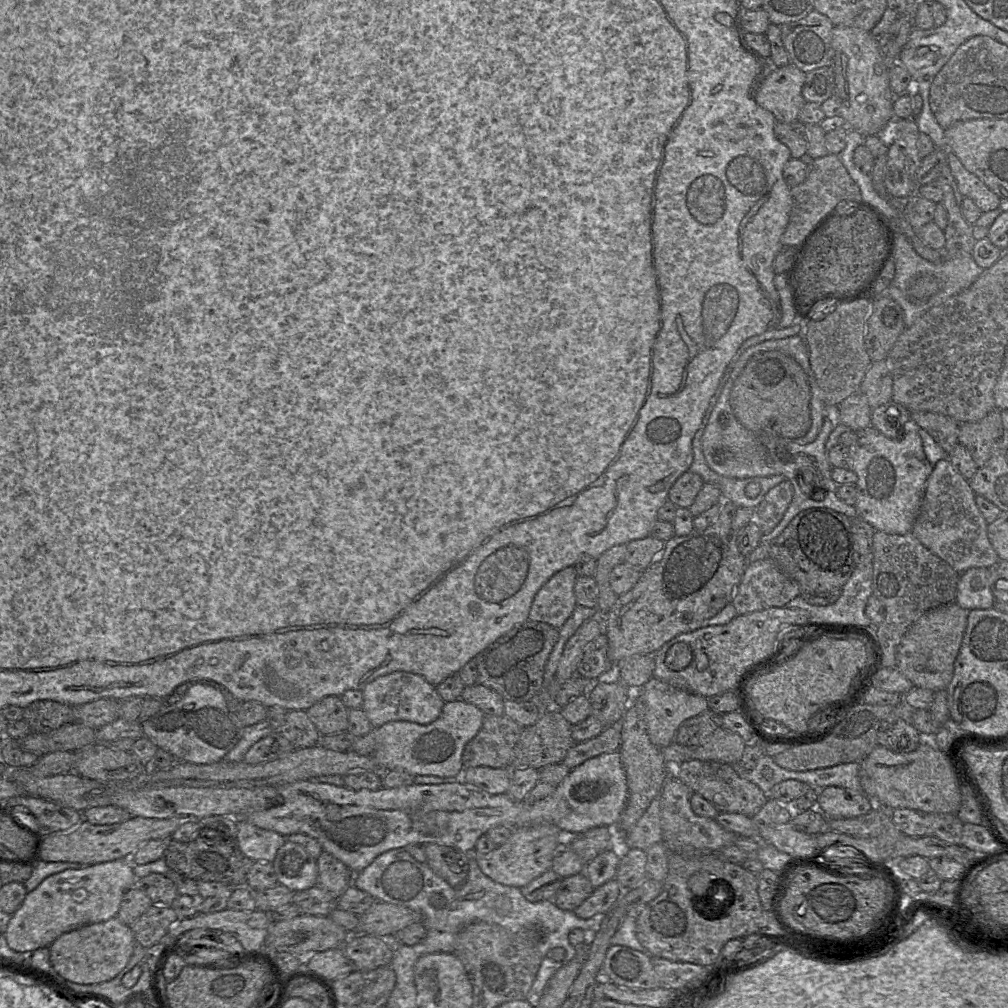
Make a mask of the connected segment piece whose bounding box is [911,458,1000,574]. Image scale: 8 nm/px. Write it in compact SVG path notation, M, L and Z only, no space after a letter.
M949 459L939 460L933 466L933 470L928 478L920 511L911 531L926 548L947 562L959 574L964 573L970 568L994 568L1000 561L988 538L988 523L976 504L975 496L976 494L969 484L969 480L965 479L954 468Z

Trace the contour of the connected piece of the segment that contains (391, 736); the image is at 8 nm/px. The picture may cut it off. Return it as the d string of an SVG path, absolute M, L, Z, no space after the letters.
M459 698L445 702L440 716L429 724L421 725L402 720L387 722L373 729L376 749L372 756L382 772L399 770L413 776L460 778L464 770L462 764L464 748L480 730L484 717L484 713L478 707Z

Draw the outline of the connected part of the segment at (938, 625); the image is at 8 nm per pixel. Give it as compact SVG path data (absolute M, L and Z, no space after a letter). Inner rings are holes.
M952 602L927 611L908 629L896 649L896 667L915 687L934 692L947 689L967 628L968 612Z

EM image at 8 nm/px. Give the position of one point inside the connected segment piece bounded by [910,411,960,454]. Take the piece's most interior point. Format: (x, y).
(945, 430)

